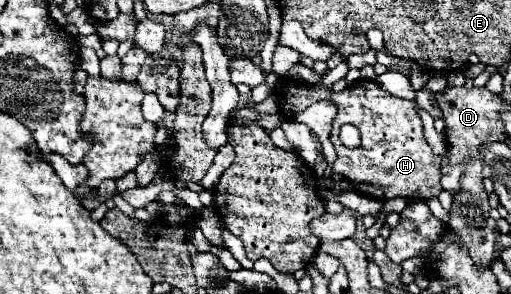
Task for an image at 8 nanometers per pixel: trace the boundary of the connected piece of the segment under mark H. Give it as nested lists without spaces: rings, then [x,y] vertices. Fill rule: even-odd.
[[[281,76],[279,88],[273,90],[273,94],[277,96],[279,112],[285,118],[295,116],[323,98],[335,100],[339,110],[331,130],[331,140],[337,150],[335,172],[343,174],[351,182],[355,192],[363,192],[365,196],[371,196],[375,200],[389,200],[395,196],[403,196],[409,200],[425,200],[439,196],[439,192],[443,190],[439,188],[441,158],[433,156],[431,146],[425,142],[421,116],[417,114],[413,102],[389,94],[373,80],[357,80],[341,92],[331,92],[323,86],[311,88],[307,82]],[[343,124],[353,124],[359,128],[363,140],[359,148],[351,150],[341,144],[339,128]]]

